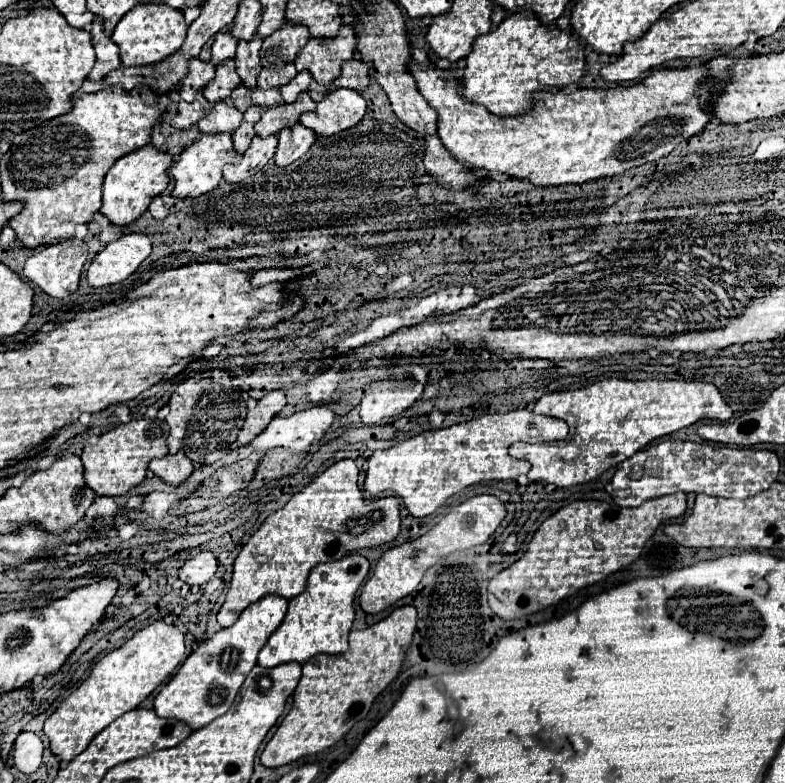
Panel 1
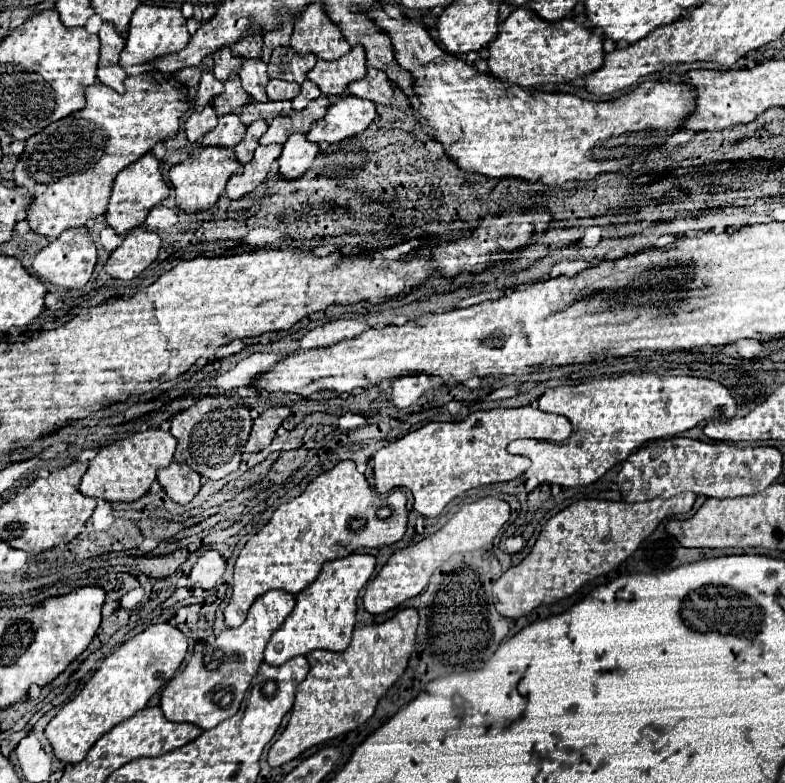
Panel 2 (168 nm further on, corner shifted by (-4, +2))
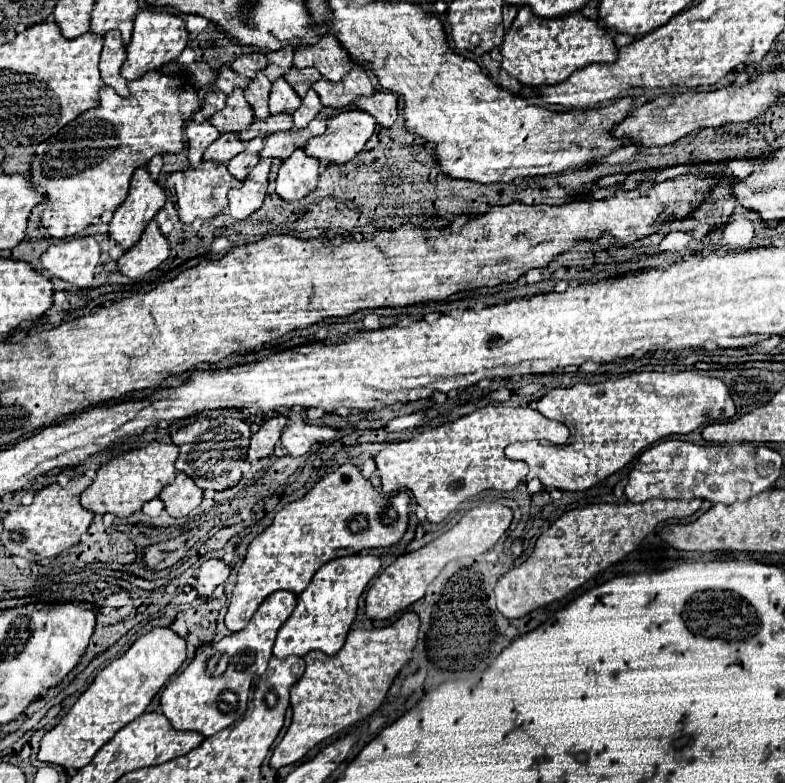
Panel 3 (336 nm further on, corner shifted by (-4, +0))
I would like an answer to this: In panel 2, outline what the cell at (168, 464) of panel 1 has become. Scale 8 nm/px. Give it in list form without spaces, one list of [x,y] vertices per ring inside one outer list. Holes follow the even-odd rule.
[[[172,461],[170,467],[158,471],[158,483],[166,491],[166,495],[178,505],[186,505],[198,495],[202,487],[200,481],[202,477],[194,473],[186,463]]]

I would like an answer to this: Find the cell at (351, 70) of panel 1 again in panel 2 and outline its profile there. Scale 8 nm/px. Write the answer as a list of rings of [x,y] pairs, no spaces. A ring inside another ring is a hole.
[[[378,71],[376,79],[366,77],[366,79],[350,83],[348,91],[350,91],[348,95],[360,97],[360,99],[368,99],[368,101],[378,103],[378,105],[390,105],[392,95],[394,95],[392,83],[388,81],[388,77],[386,77],[384,71]]]

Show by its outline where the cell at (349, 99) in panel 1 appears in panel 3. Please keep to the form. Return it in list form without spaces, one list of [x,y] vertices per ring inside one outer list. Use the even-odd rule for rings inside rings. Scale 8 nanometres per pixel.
[[[360,109],[340,111],[328,119],[324,135],[308,141],[304,151],[328,163],[346,163],[360,153],[376,127],[374,117]]]

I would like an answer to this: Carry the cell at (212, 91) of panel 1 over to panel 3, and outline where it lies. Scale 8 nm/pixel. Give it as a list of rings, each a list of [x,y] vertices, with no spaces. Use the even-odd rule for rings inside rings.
[[[234,89],[226,99],[226,107],[220,109],[218,113],[214,113],[210,117],[210,123],[220,133],[228,133],[228,131],[240,133],[242,129],[246,129],[250,125],[252,119],[254,119],[254,113],[242,95],[242,89]]]

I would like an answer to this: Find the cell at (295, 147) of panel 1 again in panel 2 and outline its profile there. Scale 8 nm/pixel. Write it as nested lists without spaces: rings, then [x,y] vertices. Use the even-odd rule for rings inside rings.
[[[300,133],[292,135],[284,143],[282,155],[278,157],[280,175],[284,179],[288,179],[288,181],[302,177],[312,167],[312,161],[318,155],[318,151],[320,151],[318,145],[316,143],[310,143],[306,139],[306,135],[300,135]]]

